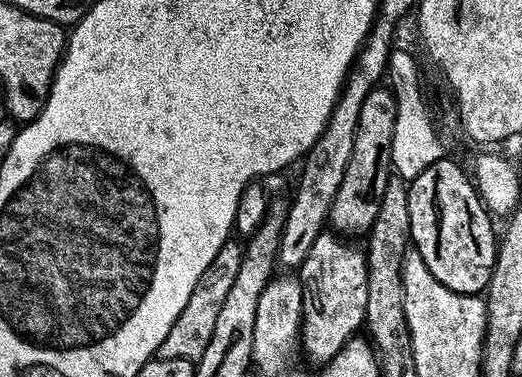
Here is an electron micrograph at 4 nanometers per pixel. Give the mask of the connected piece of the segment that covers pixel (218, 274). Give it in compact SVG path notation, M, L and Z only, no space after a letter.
M236 241L223 244L219 253L215 253L215 259L199 277L183 313L179 313L175 325L171 325L167 337L163 337L156 358L189 358L196 361L203 357L203 349L207 349L207 341L211 341L211 332L215 330L215 321L219 318L219 308L222 307L231 285L235 285L235 277L239 275L242 254L242 244L237 244Z

